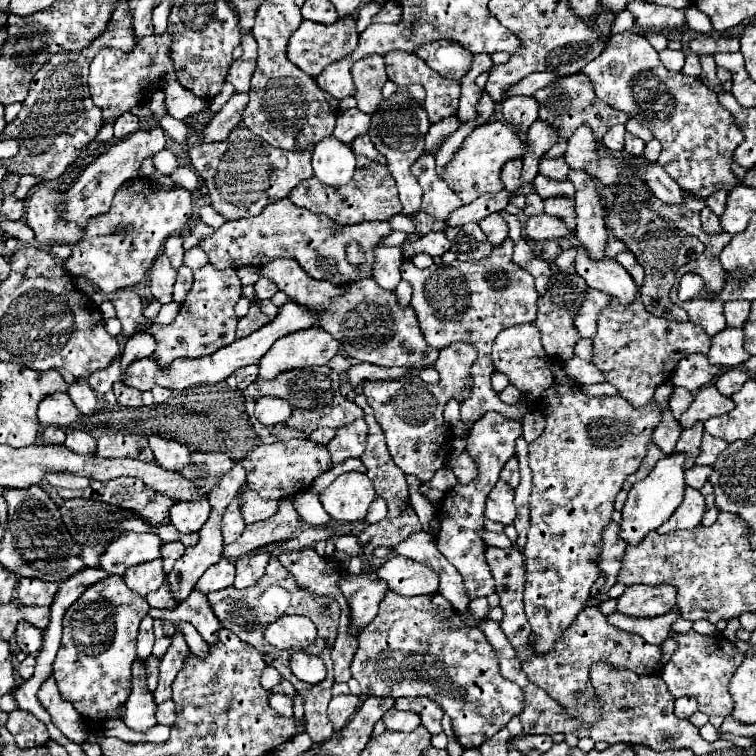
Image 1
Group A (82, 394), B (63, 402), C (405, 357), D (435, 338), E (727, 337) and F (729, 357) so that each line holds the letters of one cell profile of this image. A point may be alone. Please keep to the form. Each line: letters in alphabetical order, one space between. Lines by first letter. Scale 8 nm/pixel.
A
B
C
D
E F

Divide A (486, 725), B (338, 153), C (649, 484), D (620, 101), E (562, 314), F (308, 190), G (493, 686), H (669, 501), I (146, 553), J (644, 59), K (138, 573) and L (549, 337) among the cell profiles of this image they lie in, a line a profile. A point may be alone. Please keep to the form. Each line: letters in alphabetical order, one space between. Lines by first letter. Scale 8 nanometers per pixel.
A G
B
C H
D J
E L
F
I
K

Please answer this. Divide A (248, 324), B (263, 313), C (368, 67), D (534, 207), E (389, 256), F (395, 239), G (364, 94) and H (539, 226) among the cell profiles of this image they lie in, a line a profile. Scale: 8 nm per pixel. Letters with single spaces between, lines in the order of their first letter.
A B
C G
D
E
F
H

